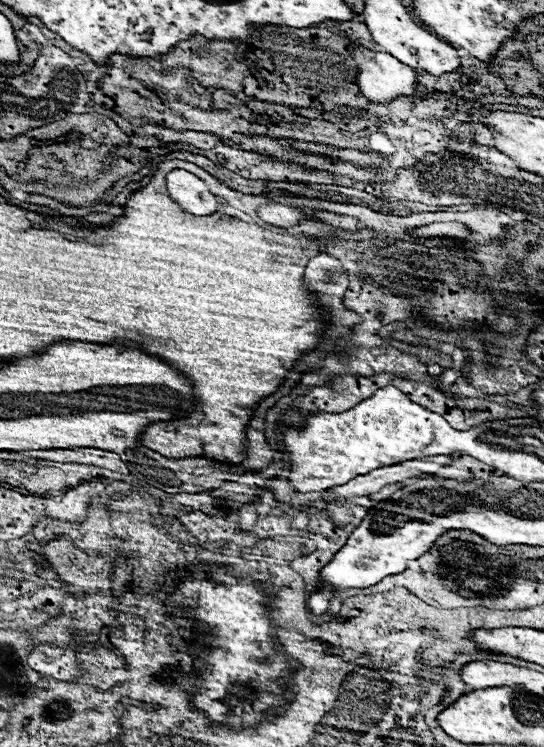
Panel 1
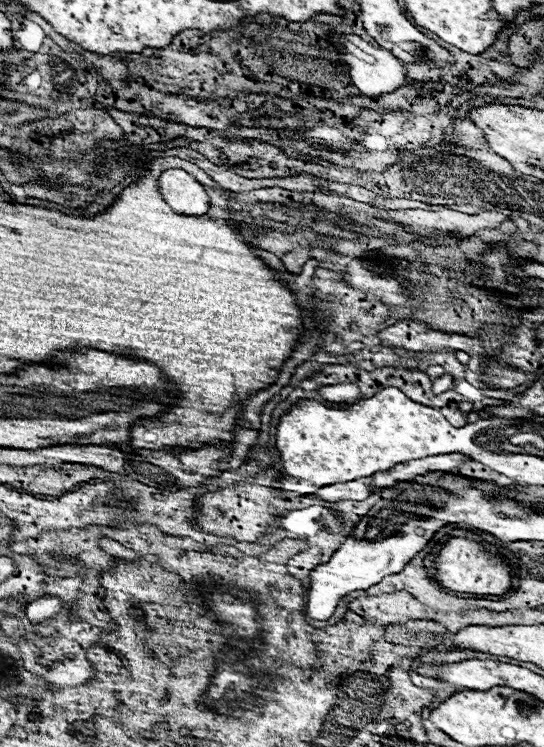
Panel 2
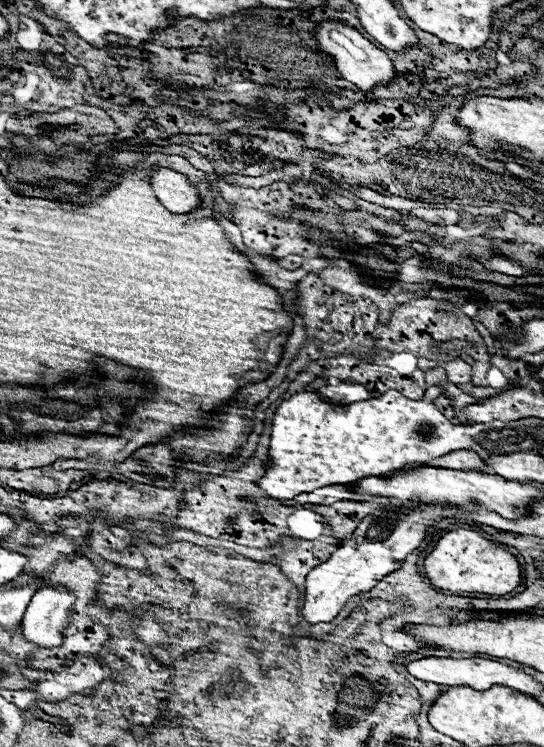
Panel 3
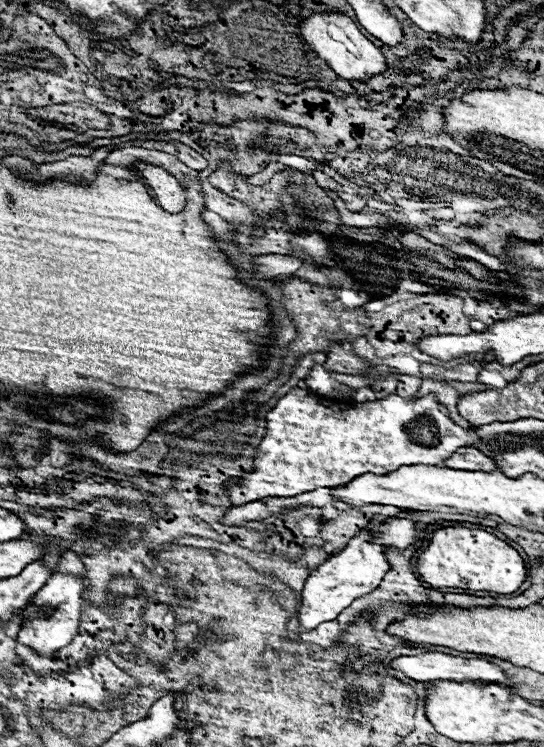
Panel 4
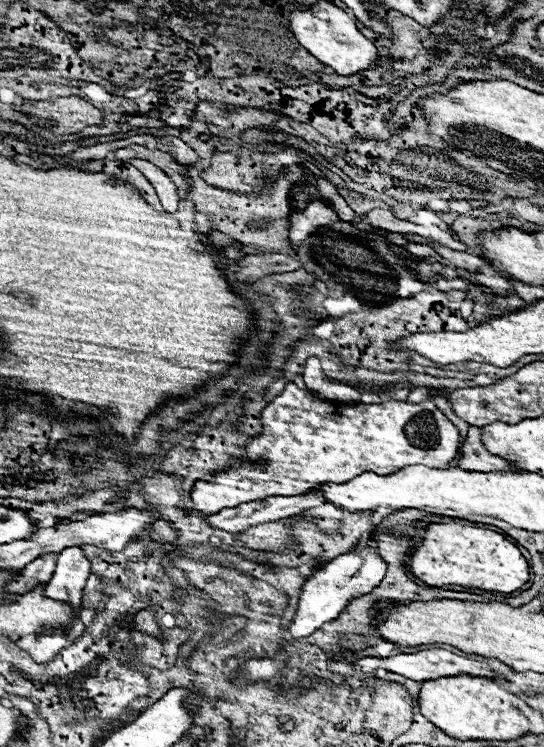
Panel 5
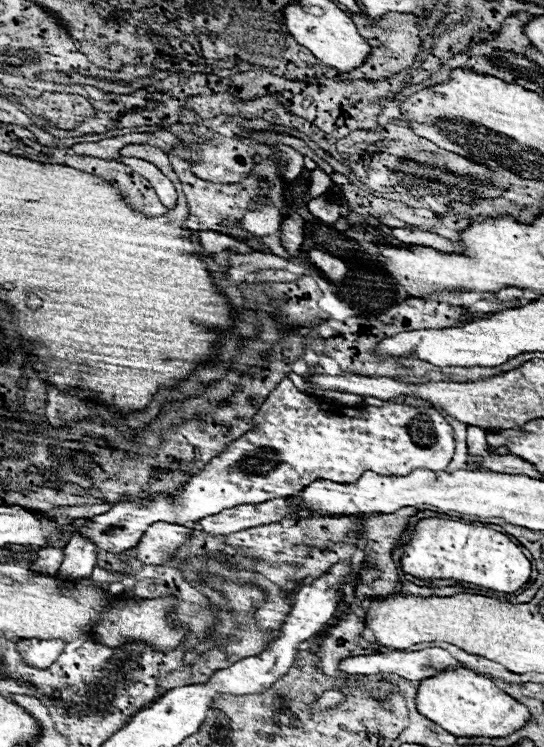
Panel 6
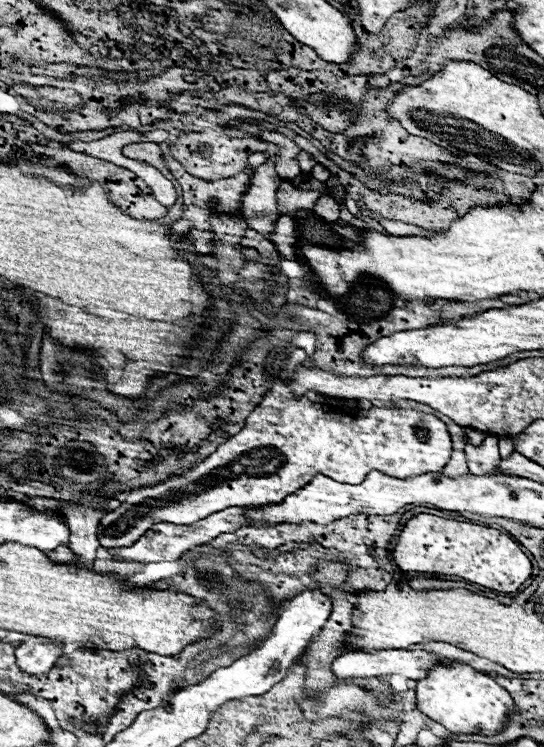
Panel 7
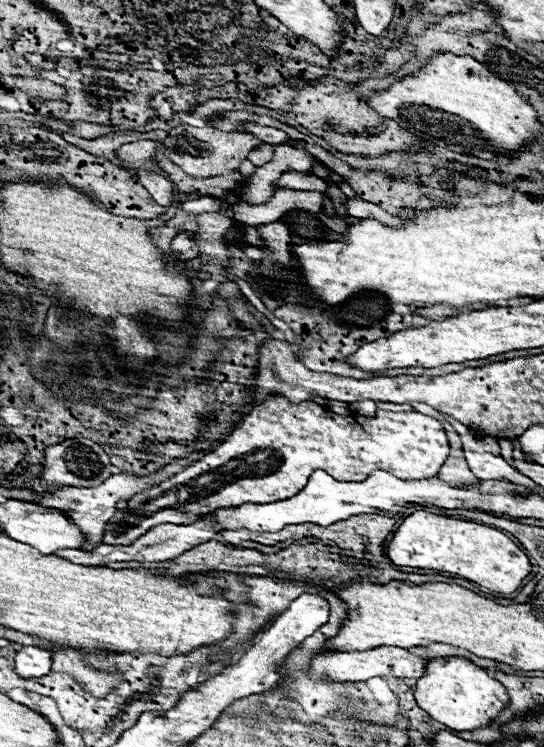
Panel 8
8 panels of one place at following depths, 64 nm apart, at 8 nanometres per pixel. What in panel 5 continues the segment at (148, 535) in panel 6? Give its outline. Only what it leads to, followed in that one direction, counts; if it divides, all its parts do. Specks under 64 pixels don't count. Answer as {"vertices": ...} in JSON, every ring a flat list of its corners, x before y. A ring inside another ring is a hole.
{"vertices":[[164,520,154,522,154,530,152,530,152,534,158,536,158,538,162,538,162,540,166,540,166,542,174,542,174,540,176,540,176,532,174,532]]}

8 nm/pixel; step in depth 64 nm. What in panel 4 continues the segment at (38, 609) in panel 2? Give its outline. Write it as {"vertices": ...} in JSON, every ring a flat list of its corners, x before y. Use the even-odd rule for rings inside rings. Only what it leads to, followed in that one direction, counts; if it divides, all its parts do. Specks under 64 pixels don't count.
{"vertices":[[64,552,60,558,58,570,48,578,48,582,36,592,32,604,38,608,52,608,52,612,46,612,44,618,26,618,20,632,18,642,34,648,38,654,54,654,56,650,68,646,68,642,76,636,76,626,80,622,80,602,82,602,82,574,84,564,80,562,80,556,76,552]]}

